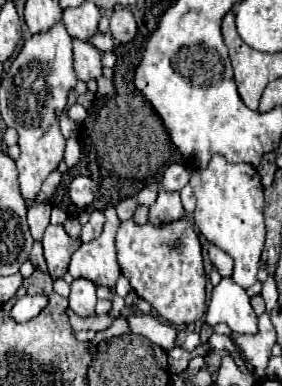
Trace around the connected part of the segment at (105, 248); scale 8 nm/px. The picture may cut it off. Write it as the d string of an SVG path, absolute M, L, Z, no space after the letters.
M113 206L105 210L105 216L107 216L107 222L101 236L97 236L87 244L81 244L73 252L69 262L69 274L73 278L89 278L97 286L115 288L117 274L121 274L117 256L115 256L115 234L121 220L117 218L117 212Z

